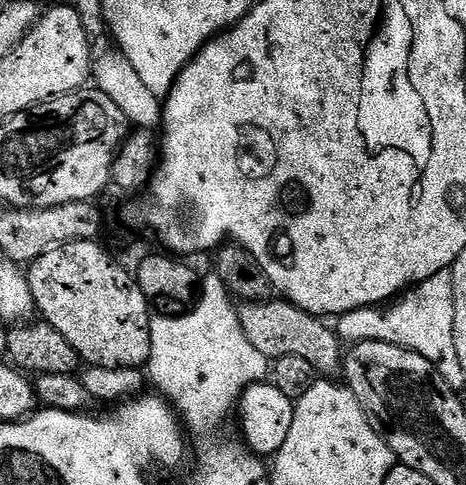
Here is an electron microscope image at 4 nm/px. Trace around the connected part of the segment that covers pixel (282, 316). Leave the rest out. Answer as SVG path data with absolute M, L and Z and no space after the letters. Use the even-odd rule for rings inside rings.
M268 299L264 302L246 302L238 308L239 322L242 331L245 332L245 339L261 355L269 361L276 361L289 356L303 359L315 369L316 374L323 377L333 377L335 373L339 373L343 362L343 347L336 332L324 320L314 317L305 312L303 309L297 308L285 299Z

